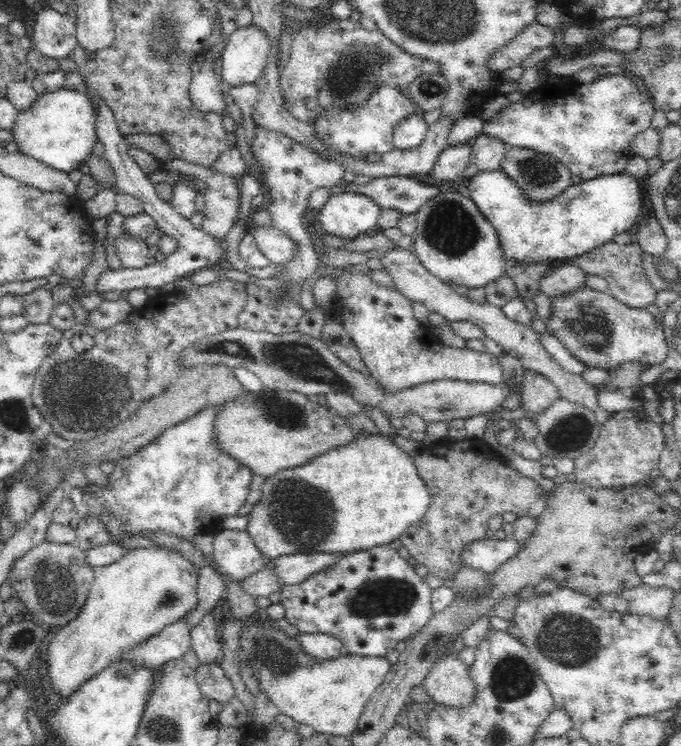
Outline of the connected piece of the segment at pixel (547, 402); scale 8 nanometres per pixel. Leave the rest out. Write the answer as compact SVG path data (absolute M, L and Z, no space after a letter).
M524 370L521 388L521 406L531 414L540 414L559 398L559 390L544 375Z

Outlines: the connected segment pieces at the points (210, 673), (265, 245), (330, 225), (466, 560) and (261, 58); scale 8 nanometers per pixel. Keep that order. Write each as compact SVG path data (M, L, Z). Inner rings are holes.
M216 662L212 665L200 665L195 672L199 690L206 699L228 704L235 697L232 683Z
M273 225L253 227L251 229L254 242L258 250L276 265L291 261L295 254L294 241L284 232L277 230Z
M352 192L332 195L319 213L323 233L346 240L366 235L377 227L381 209L372 199Z
M510 536L505 539L482 539L465 546L461 552L461 564L476 570L493 573L499 566L514 558L523 547L520 540Z
M253 23L238 27L220 52L219 75L230 86L252 84L260 78L270 52L270 39Z

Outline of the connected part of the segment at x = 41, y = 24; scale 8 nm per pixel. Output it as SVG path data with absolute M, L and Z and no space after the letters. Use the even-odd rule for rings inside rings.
M46 4L37 14L31 46L53 59L68 58L77 46L76 24Z

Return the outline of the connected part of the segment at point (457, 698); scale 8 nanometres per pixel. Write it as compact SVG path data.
M453 653L443 656L432 666L421 686L436 703L464 710L476 698L476 685L468 675L468 668Z

